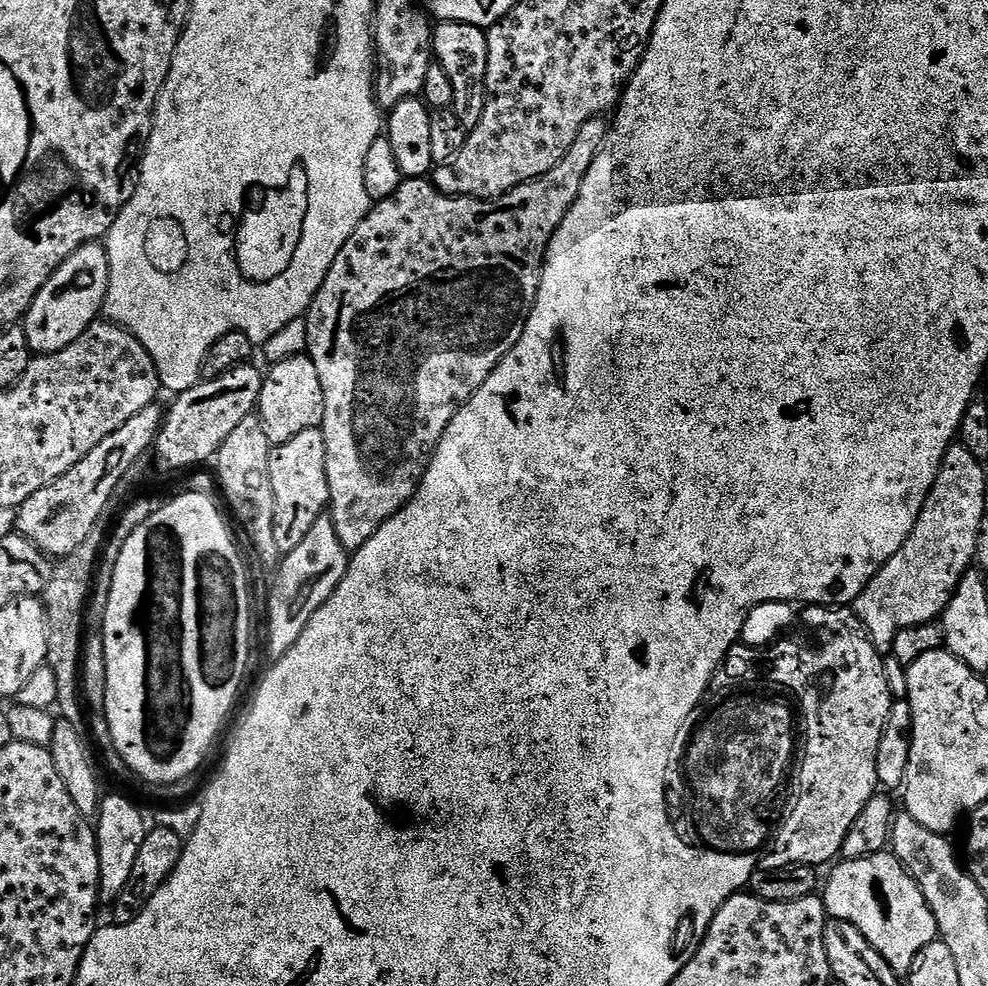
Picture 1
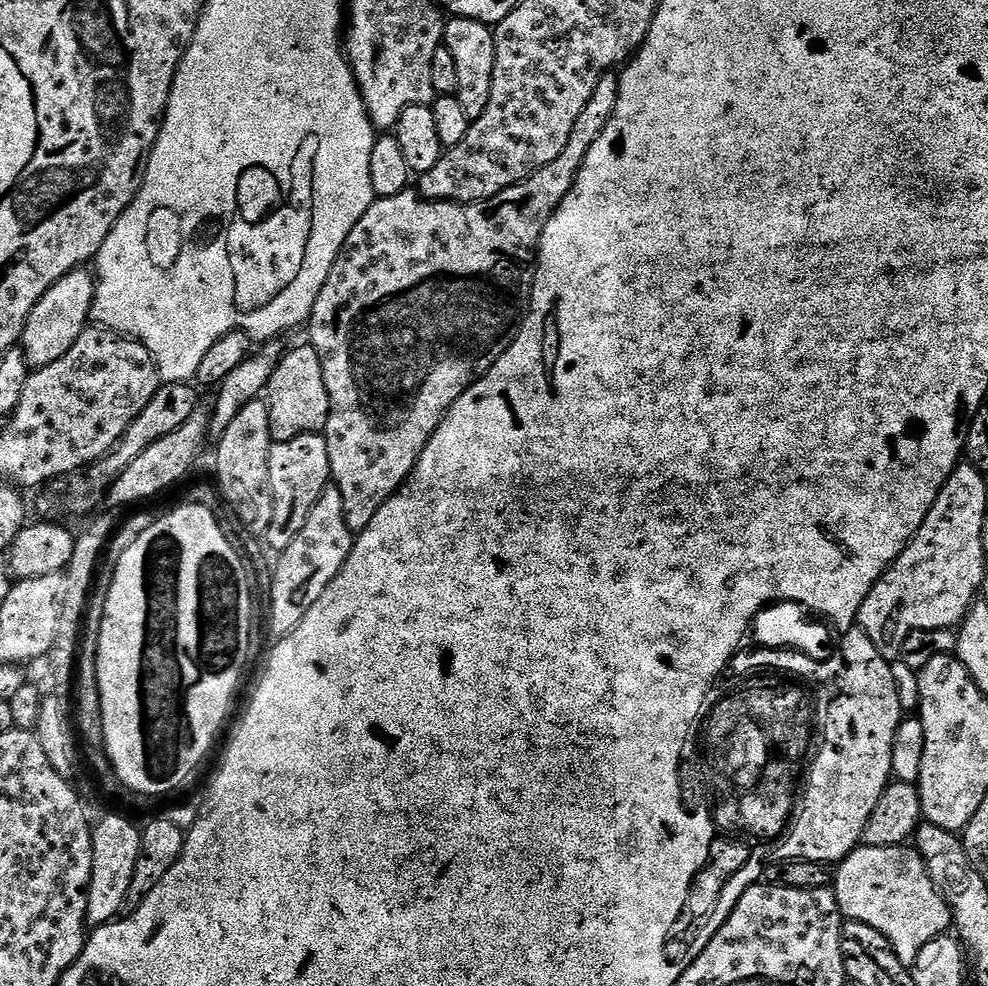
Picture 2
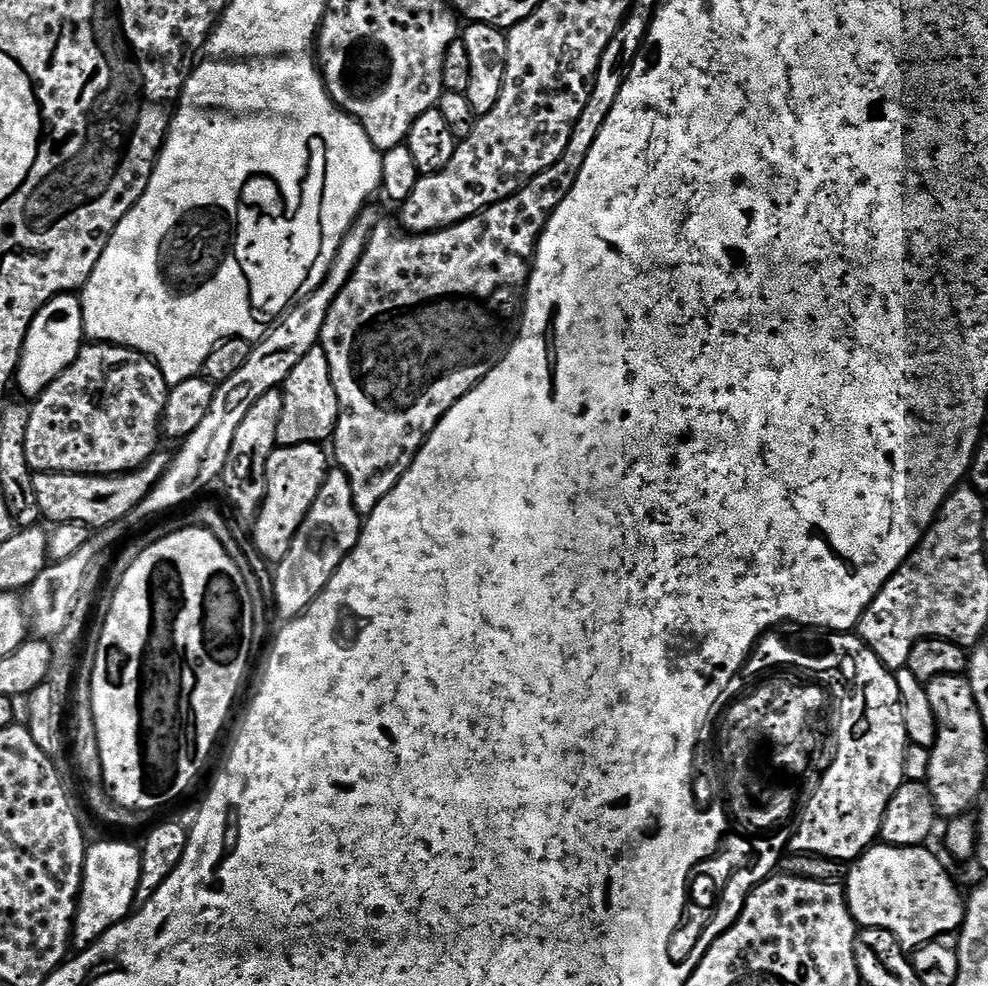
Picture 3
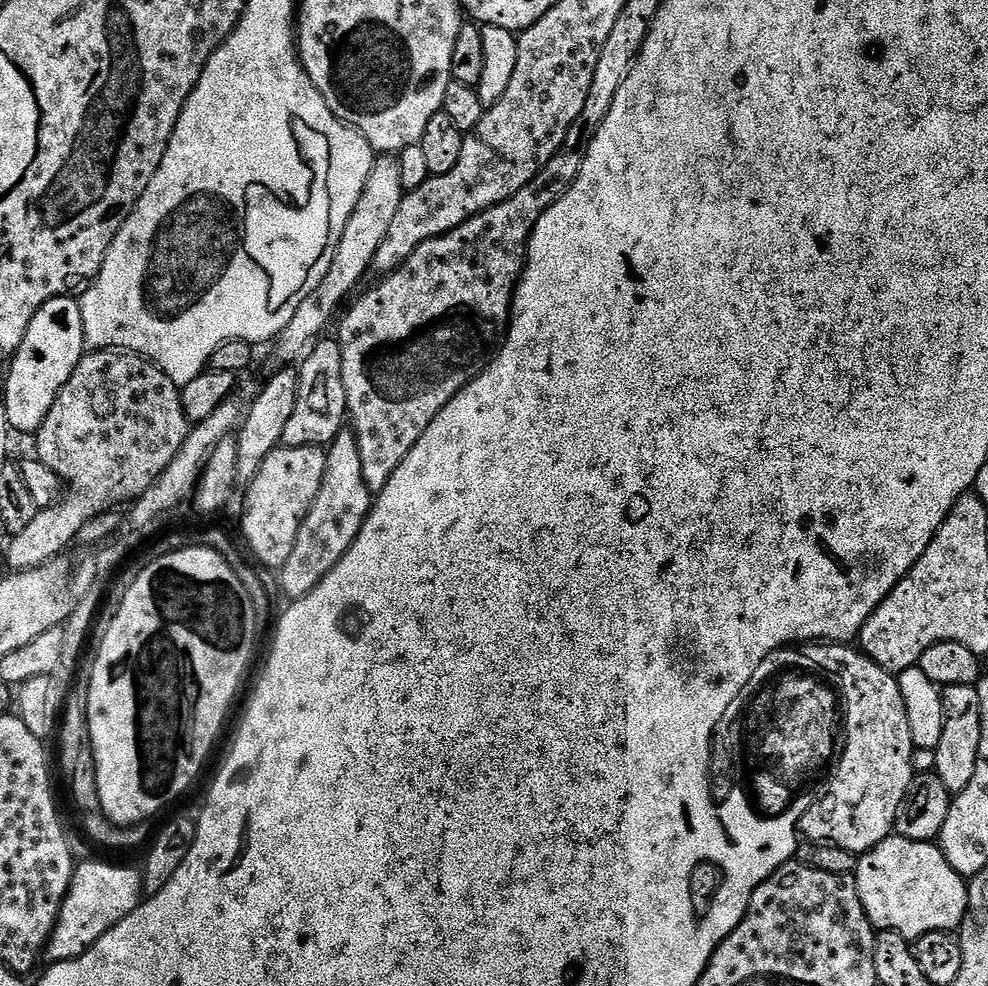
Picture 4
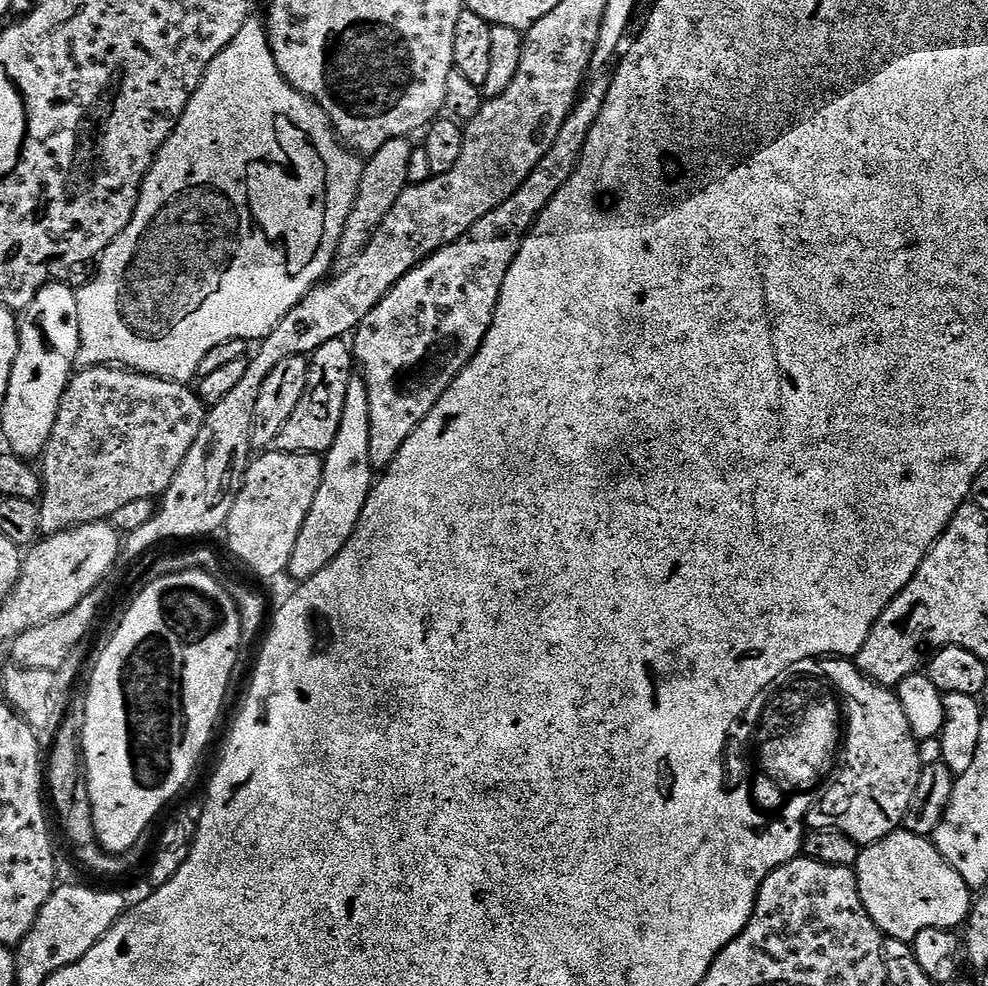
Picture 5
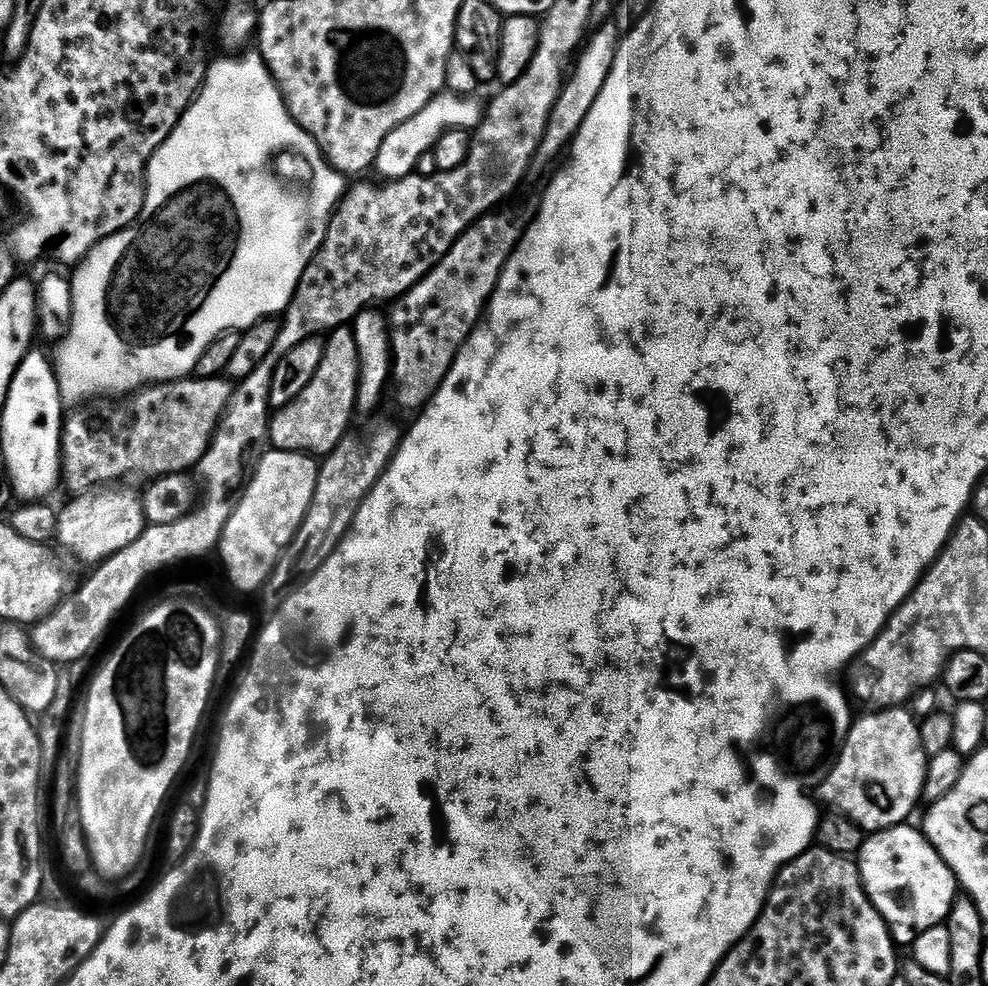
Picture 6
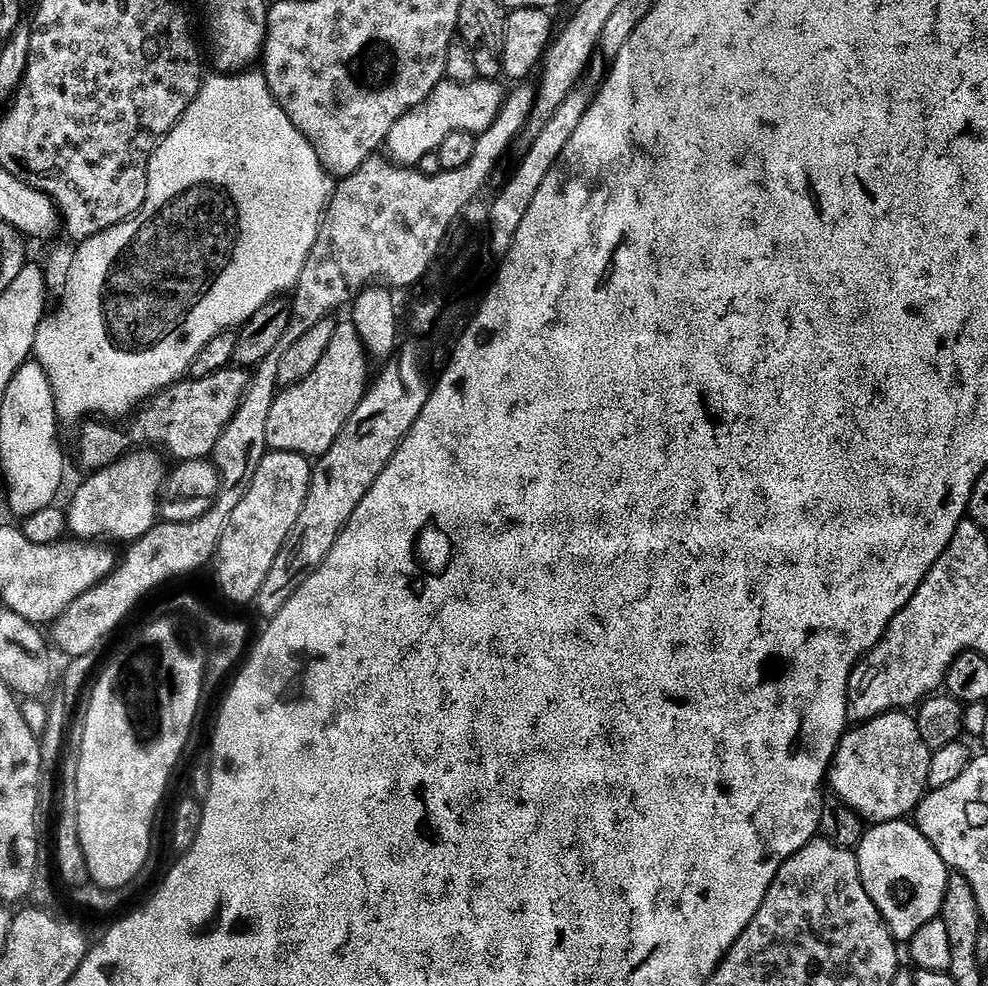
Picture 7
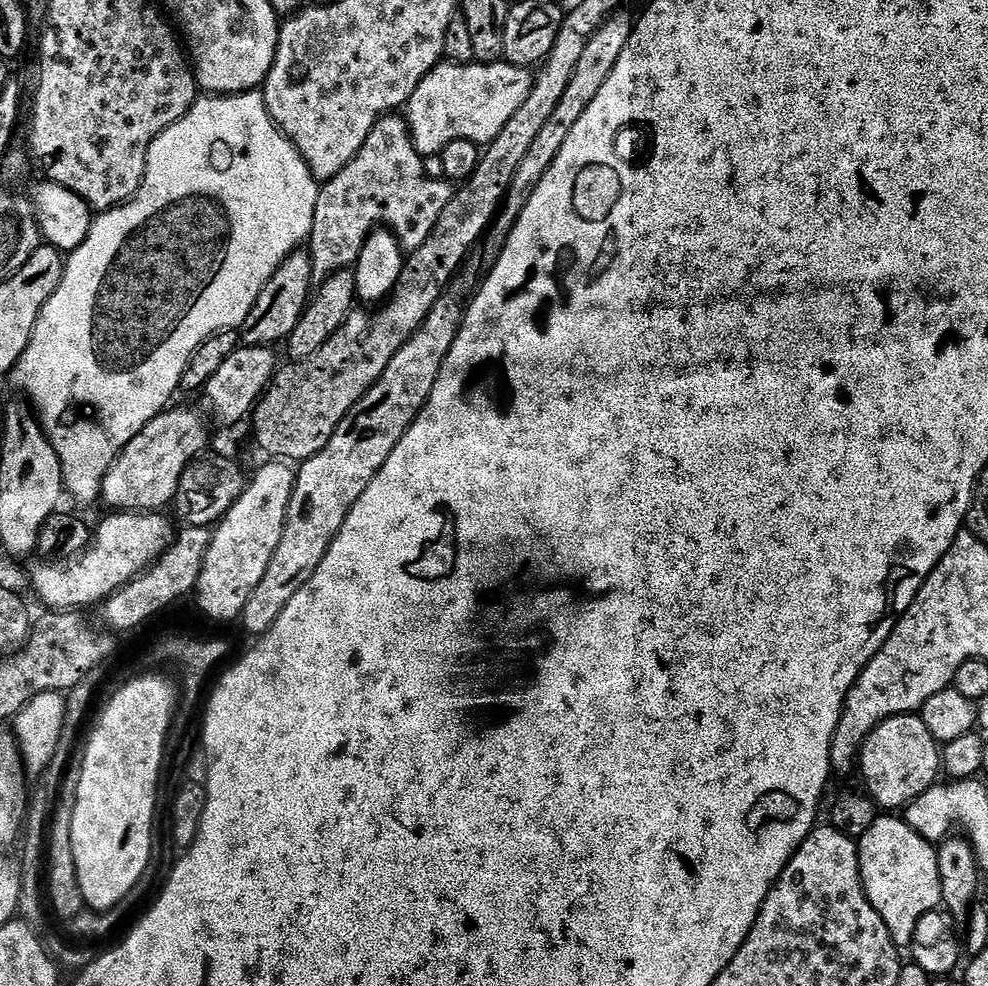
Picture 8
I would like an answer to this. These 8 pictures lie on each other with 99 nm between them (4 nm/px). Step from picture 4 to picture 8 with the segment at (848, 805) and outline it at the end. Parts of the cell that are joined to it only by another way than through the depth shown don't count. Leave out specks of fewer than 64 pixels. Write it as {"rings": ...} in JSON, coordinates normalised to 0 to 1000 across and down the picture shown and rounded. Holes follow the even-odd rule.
{"rings":[[[931,725],[902,726],[874,749],[868,764],[869,783],[874,790],[873,798],[892,820],[915,822],[948,794],[947,786],[953,783],[953,759],[937,740]]]}

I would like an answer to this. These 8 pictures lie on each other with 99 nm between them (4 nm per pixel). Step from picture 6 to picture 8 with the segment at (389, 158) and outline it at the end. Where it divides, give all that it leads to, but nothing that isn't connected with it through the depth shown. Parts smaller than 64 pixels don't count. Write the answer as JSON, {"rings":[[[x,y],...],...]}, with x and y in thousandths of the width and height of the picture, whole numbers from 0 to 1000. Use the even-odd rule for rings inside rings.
{"rings":[[[446,63],[419,91],[411,106],[411,125],[417,136],[417,147],[430,160],[444,159],[455,144],[475,142],[483,148],[493,148],[508,128],[532,103],[540,77],[533,69],[513,63],[504,65],[461,65]]]}

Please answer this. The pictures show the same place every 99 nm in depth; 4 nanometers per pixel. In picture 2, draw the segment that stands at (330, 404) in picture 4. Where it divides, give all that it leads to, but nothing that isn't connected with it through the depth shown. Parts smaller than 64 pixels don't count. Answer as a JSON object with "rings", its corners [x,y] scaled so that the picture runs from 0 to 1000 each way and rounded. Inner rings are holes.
{"rings":[[[308,347],[305,353],[296,353],[282,362],[278,376],[271,385],[269,405],[273,416],[273,440],[278,449],[294,448],[312,438],[327,439],[334,420],[334,404],[330,396],[330,383],[326,379],[326,367],[315,348]]]}

